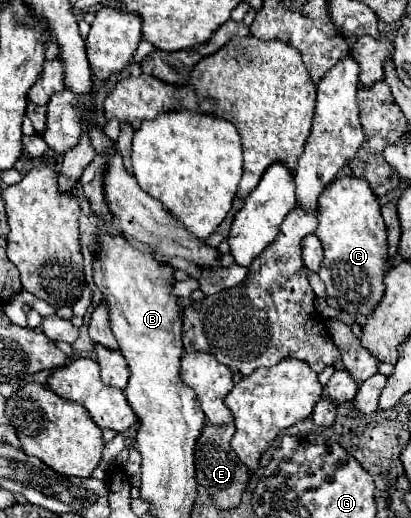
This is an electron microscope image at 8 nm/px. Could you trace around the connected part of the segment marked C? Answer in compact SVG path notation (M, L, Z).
M343 176L343 178L333 180L329 186L325 186L325 190L319 196L317 218L319 218L319 226L315 230L315 236L321 240L321 246L325 252L319 276L327 286L327 294L339 302L339 308L349 314L355 314L357 322L363 322L373 312L373 308L379 304L379 300L383 298L383 290L385 290L383 276L389 266L387 232L385 232L383 216L379 212L379 202L377 202L375 194L371 192L369 182L365 178L357 178L357 176Z

